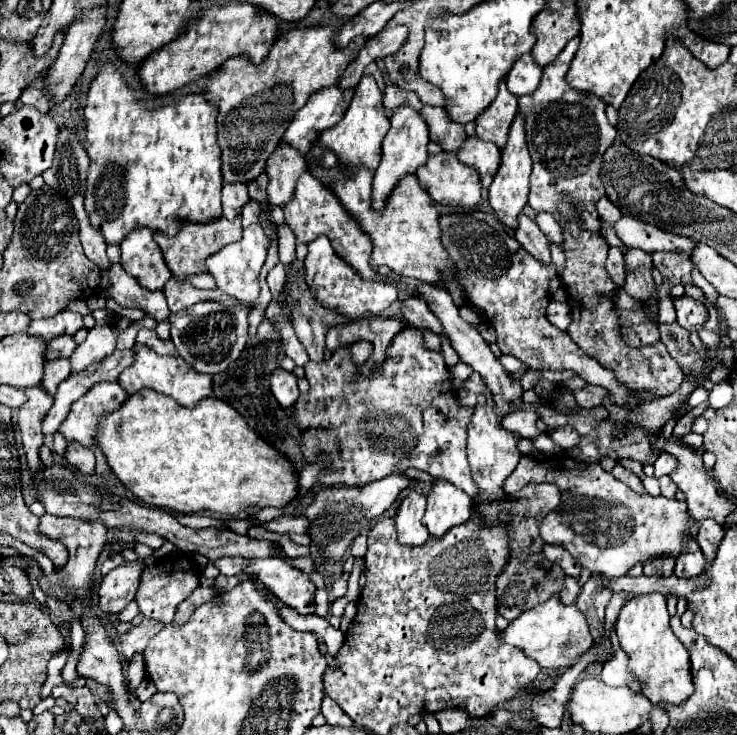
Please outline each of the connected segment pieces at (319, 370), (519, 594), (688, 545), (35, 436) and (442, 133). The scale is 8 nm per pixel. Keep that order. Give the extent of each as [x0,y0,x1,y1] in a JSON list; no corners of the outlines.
[[292,326,478,498],[476,484,564,620],[674,538,706,578],[18,386,52,472],[420,104,466,152]]

